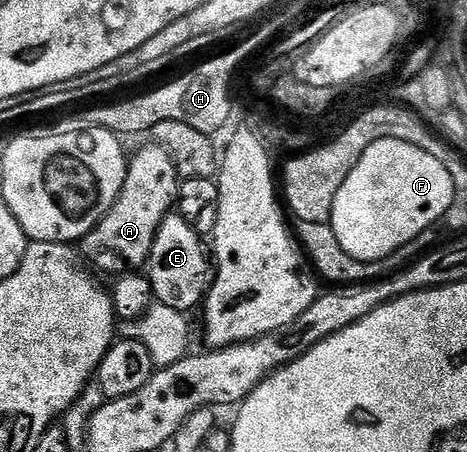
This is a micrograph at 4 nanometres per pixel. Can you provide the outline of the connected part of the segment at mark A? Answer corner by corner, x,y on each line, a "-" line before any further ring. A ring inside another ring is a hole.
150,146
134,155
132,152
125,168
123,189
115,205
103,217
103,221
99,221
95,230
79,243
80,254
112,277
136,272
148,264
160,225
174,210
177,202
179,178
176,166
164,148

